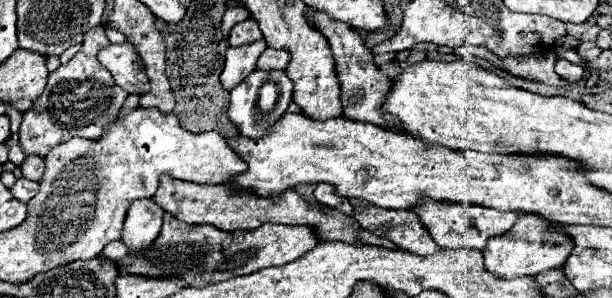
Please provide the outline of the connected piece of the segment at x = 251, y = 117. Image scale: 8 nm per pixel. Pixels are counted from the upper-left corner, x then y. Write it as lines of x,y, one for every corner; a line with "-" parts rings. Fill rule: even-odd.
254,70
236,88
230,90
228,116
238,126
240,134
260,134
266,126
272,126
280,114
286,112
292,102
294,86
286,78
284,70
-
264,82
278,84
278,102
272,112
262,112
258,106
258,90

